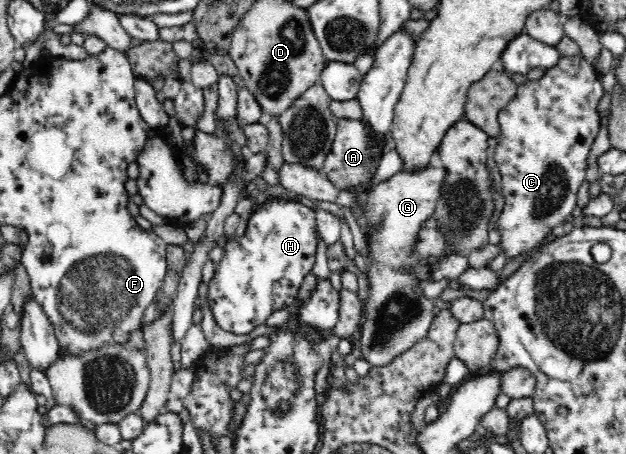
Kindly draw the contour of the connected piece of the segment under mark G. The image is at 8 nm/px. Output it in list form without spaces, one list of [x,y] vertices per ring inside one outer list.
[[[285,163],[279,170],[279,181],[287,190],[347,208],[363,234],[367,247],[364,272],[367,298],[362,306],[359,350],[363,360],[369,362],[370,366],[391,364],[397,356],[427,338],[433,324],[436,306],[431,298],[425,296],[417,273],[411,272],[423,266],[423,259],[415,246],[419,242],[423,224],[432,218],[445,173],[443,167],[434,168],[433,164],[415,174],[399,171],[368,191],[353,193],[339,189],[323,171],[311,167]]]

